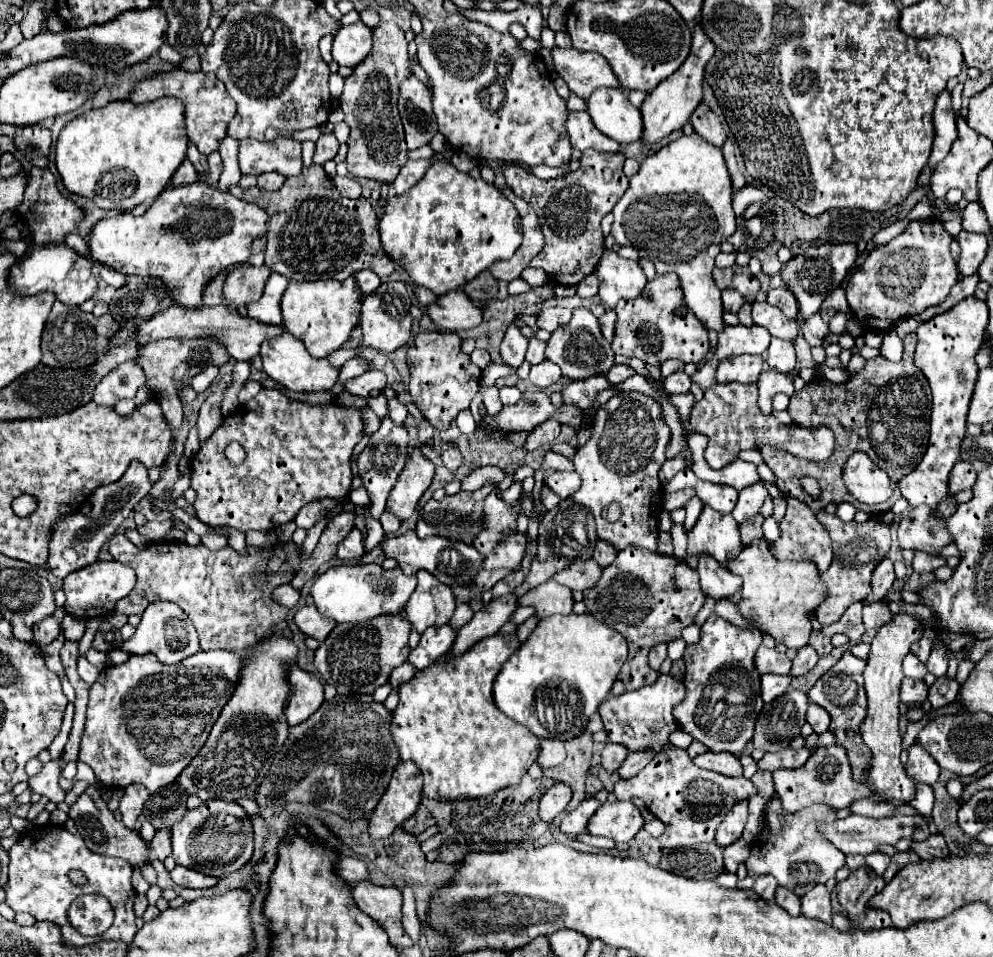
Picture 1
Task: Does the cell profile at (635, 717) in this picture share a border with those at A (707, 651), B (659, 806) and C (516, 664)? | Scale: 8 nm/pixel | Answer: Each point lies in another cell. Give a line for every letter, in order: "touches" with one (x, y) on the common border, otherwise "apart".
A: touches (677, 704)
B: touches (662, 746)
C: touches (601, 702)

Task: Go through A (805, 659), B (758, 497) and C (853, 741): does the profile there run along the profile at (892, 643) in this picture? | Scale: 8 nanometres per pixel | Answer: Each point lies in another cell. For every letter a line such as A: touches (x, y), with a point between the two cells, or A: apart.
A: apart
B: apart
C: touches (866, 745)

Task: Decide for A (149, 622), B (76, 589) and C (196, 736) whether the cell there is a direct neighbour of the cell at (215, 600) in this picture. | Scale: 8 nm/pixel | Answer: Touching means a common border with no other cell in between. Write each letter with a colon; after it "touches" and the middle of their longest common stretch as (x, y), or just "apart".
A: touches (184, 614)
B: touches (135, 580)
C: touches (223, 648)

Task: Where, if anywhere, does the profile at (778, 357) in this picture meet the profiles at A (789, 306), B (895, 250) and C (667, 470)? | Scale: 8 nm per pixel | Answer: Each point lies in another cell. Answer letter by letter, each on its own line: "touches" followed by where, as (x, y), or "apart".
A: apart
B: apart
C: apart

